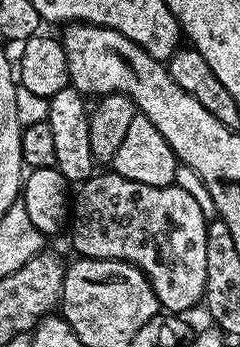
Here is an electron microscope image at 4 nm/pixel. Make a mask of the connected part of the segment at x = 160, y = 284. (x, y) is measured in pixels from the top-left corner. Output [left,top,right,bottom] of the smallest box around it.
[69,173,209,313]

